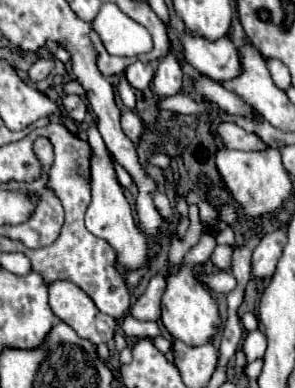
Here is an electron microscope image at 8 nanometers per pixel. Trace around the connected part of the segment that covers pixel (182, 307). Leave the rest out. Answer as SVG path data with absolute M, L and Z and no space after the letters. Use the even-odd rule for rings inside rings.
M203 234L197 245L184 256L184 263L177 273L167 275L163 299L161 299L161 321L165 329L179 341L187 345L203 345L211 341L217 333L219 311L211 293L193 277L193 267L206 262L217 245L216 239L210 234Z

